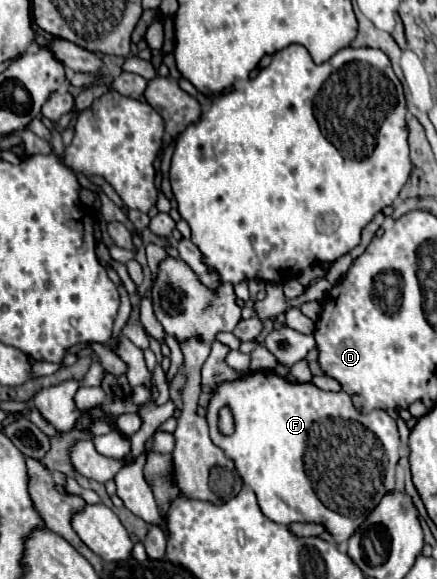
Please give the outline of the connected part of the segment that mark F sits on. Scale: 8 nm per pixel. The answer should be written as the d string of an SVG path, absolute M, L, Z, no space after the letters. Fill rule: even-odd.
M251 371L239 379L223 381L211 393L207 423L211 429L211 441L235 463L243 483L255 491L263 515L275 523L323 523L333 535L335 543L341 543L355 533L381 497L395 489L395 465L399 461L399 431L395 419L383 409L369 413L357 411L353 397L345 391L331 393L315 387L313 383L293 383L279 377L275 371ZM223 405L229 405L235 417L235 433L229 437L221 435L217 427L217 415ZM315 483L321 485L323 495L327 497L321 499L317 495Z

